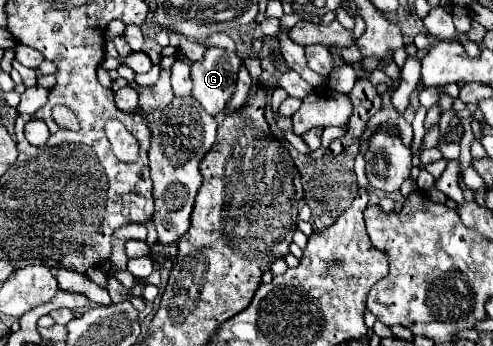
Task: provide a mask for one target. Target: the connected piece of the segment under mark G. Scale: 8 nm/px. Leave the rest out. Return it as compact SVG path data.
M209 47L201 61L191 65L193 77L193 97L205 107L213 117L225 111L227 101L235 91L237 71L241 59L237 53L229 53L219 47Z

